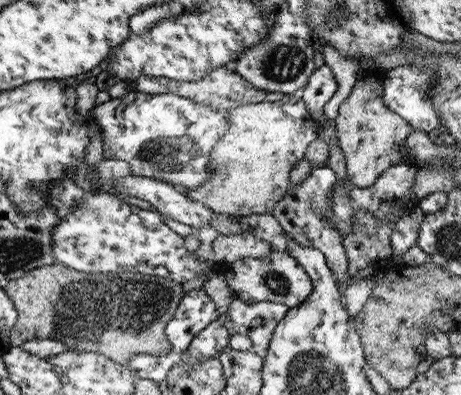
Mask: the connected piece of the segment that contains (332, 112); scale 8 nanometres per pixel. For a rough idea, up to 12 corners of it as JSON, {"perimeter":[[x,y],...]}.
{"perimeter":[[324,37],[319,38],[323,60],[338,81],[337,91],[324,107],[334,120],[341,102],[352,92],[361,60],[341,56]]}

